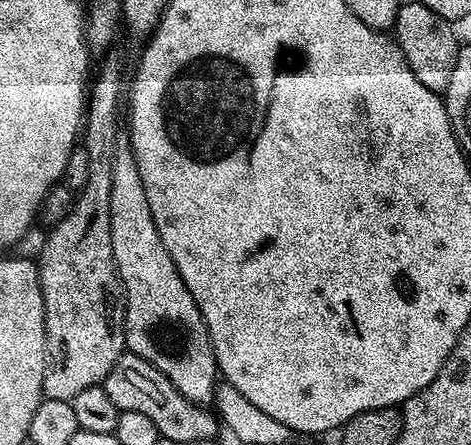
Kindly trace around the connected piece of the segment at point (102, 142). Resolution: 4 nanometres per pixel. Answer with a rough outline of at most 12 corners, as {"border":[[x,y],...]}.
{"border":[[123,62],[94,75],[87,184],[37,257],[43,396],[72,402],[125,352],[109,232]]}

